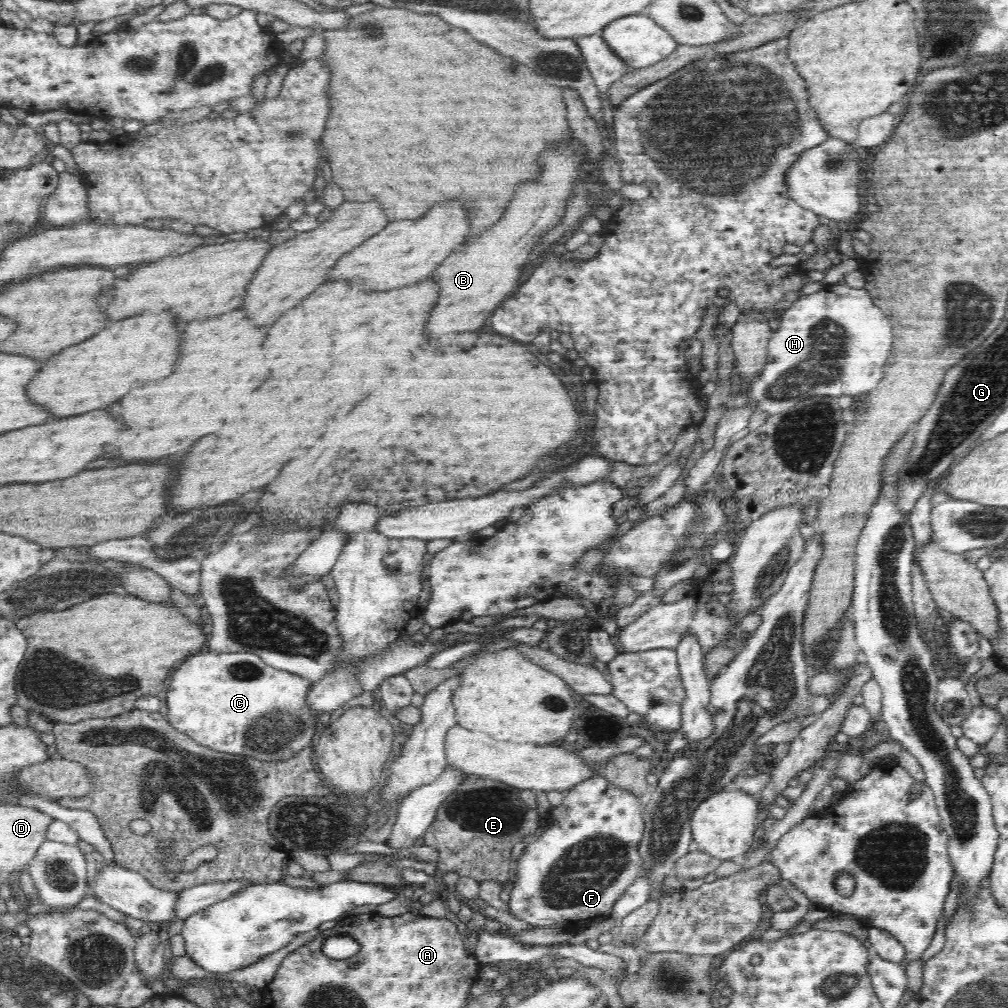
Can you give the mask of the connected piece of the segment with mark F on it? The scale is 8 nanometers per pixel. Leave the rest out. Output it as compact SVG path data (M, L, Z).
M599 773L564 792L562 804L549 813L548 828L538 838L529 840L516 861L516 882L506 904L508 912L533 927L556 924L564 928L568 924L590 924L609 918L614 902L640 877L642 857L638 844L645 830L642 817L645 804L646 800L638 799L632 792L611 786Z

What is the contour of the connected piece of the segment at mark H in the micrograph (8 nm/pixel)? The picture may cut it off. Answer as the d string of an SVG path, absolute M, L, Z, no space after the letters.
M847 284L824 286L811 296L798 298L781 316L781 326L771 335L767 346L767 362L758 378L746 387L740 387L751 399L755 409L766 411L767 416L788 410L813 395L841 397L870 393L882 380L882 370L889 359L893 344L890 320L874 303L865 288L849 288Z

